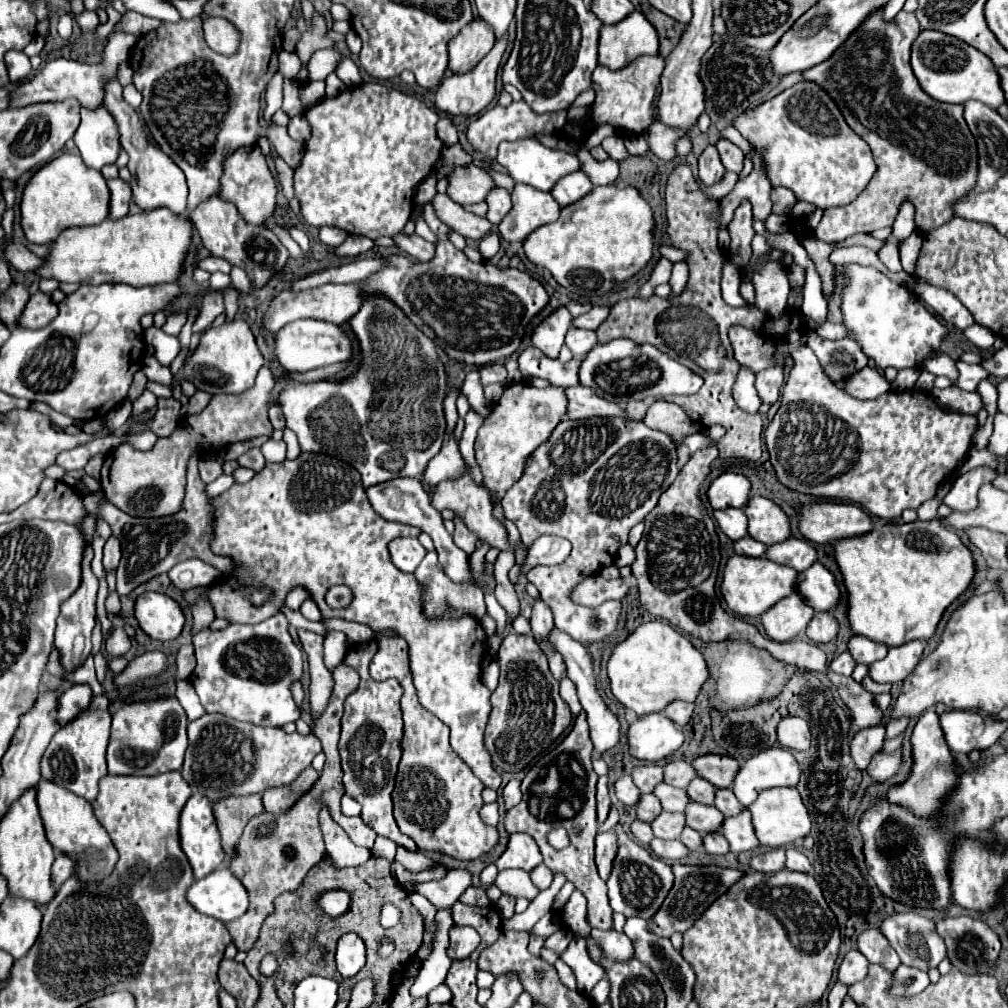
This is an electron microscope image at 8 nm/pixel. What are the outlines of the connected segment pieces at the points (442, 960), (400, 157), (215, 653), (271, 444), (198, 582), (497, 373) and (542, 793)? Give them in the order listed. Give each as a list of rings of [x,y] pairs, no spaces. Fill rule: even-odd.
[[[443,909],[436,913],[436,933],[434,933],[432,953],[422,961],[418,979],[410,987],[412,997],[424,997],[432,989],[436,989],[440,983],[444,983],[444,977],[446,977],[446,973],[450,969],[450,963],[452,963],[452,959],[446,953],[448,945],[450,945],[448,933],[454,925],[450,909]]]
[[[362,83],[362,85],[356,85],[356,87],[350,87],[346,91],[342,91],[340,95],[336,97],[326,97],[322,99],[320,103],[316,103],[314,107],[308,107],[304,111],[304,117],[308,119],[310,127],[312,127],[312,139],[306,143],[306,153],[304,153],[304,159],[300,163],[300,167],[296,169],[294,173],[294,195],[296,199],[300,201],[300,213],[304,217],[304,221],[312,227],[326,227],[326,225],[332,225],[332,227],[338,227],[338,229],[344,229],[346,233],[352,233],[352,235],[364,235],[364,237],[370,237],[370,239],[378,239],[378,237],[394,237],[398,235],[404,225],[408,223],[410,219],[410,213],[412,213],[412,197],[414,197],[414,187],[426,179],[434,165],[440,161],[440,155],[442,155],[442,149],[444,149],[444,143],[442,139],[438,137],[436,133],[436,121],[438,121],[438,113],[434,109],[430,109],[424,101],[412,97],[412,95],[406,95],[402,91],[396,91],[396,89],[390,89],[390,87],[384,87],[380,83]]]
[[[282,613],[254,625],[232,623],[222,631],[206,629],[194,637],[196,669],[190,681],[208,713],[222,713],[236,721],[282,727],[300,717],[290,683],[302,675],[304,653],[288,633]]]
[[[270,437],[260,449],[262,449],[262,455],[266,457],[266,461],[280,463],[280,461],[286,459],[286,443],[284,443],[284,441],[274,441],[274,439]]]
[[[188,559],[174,565],[174,569],[168,571],[168,577],[170,581],[174,581],[174,587],[178,587],[180,591],[186,591],[194,587],[210,587],[220,581],[222,573],[204,561]]]
[[[494,363],[494,365],[486,365],[480,369],[480,383],[488,385],[488,383],[506,383],[506,367],[504,363]]]
[[[580,713],[574,719],[572,731],[566,739],[546,753],[524,777],[522,781],[522,801],[514,809],[510,809],[504,817],[504,829],[512,833],[528,833],[540,847],[544,857],[544,865],[552,873],[562,873],[566,881],[572,881],[578,891],[588,899],[588,925],[592,929],[610,931],[612,929],[612,909],[608,903],[608,887],[606,881],[596,871],[594,863],[594,837],[598,833],[596,821],[596,773],[592,769],[592,745],[586,725],[586,715]],[[562,825],[570,833],[570,845],[562,851],[552,849],[546,843],[546,833],[554,827]]]

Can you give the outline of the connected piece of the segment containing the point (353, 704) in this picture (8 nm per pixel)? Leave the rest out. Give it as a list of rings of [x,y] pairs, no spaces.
[[[382,631],[374,635],[370,641],[358,643],[352,649],[352,665],[360,673],[360,687],[350,693],[344,701],[344,717],[342,717],[342,737],[340,737],[340,757],[342,757],[342,771],[344,771],[344,787],[346,795],[356,799],[362,805],[362,821],[376,831],[376,835],[392,839],[396,845],[416,851],[416,843],[400,833],[394,815],[392,815],[392,789],[394,777],[400,761],[400,741],[402,741],[402,685],[394,679],[390,681],[374,681],[368,675],[370,659],[378,649],[378,637],[394,637],[394,631]]]

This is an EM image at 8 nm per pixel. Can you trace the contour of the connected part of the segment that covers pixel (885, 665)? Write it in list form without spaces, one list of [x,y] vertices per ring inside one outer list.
[[[908,641],[904,645],[890,647],[884,659],[874,661],[868,667],[868,675],[876,683],[904,681],[922,659],[922,651],[924,651],[924,641]]]

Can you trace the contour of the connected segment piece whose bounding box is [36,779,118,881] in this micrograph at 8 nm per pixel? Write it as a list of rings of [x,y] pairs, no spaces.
[[[40,779],[36,785],[36,803],[46,829],[46,837],[52,841],[56,851],[62,851],[66,855],[74,853],[74,859],[80,863],[78,875],[82,881],[102,881],[102,877],[108,877],[112,873],[114,863],[118,861],[118,853],[106,829],[94,817],[92,805],[86,799],[76,797],[68,789],[52,785],[52,781]]]

